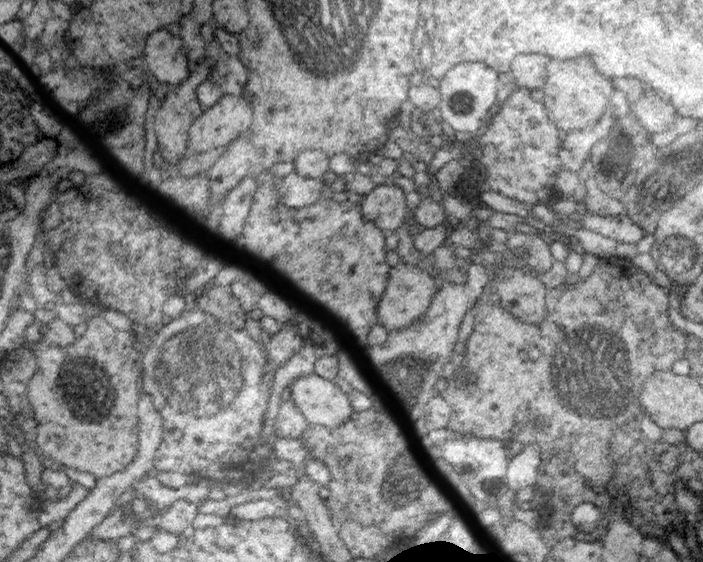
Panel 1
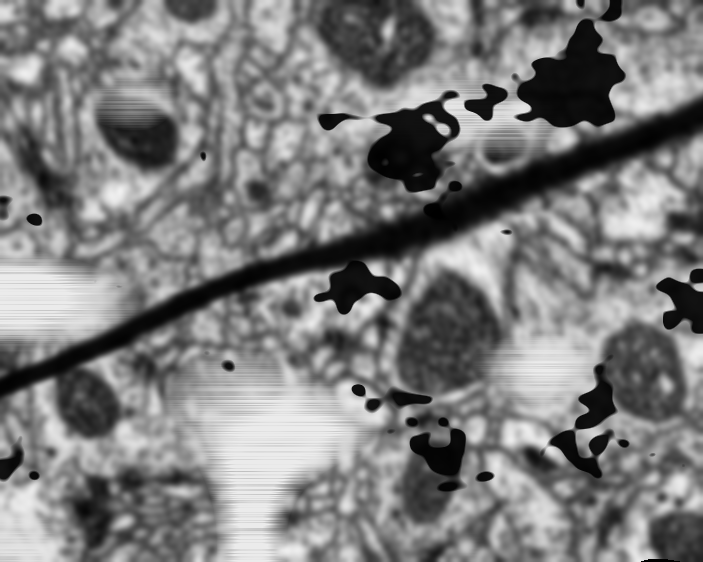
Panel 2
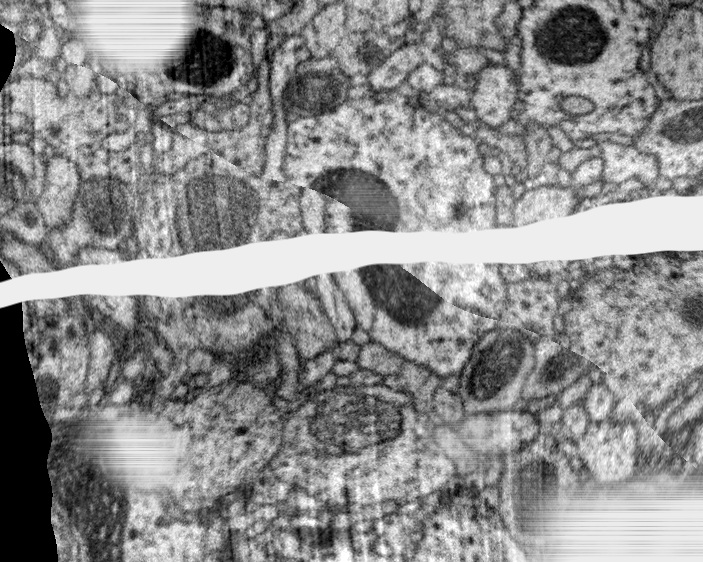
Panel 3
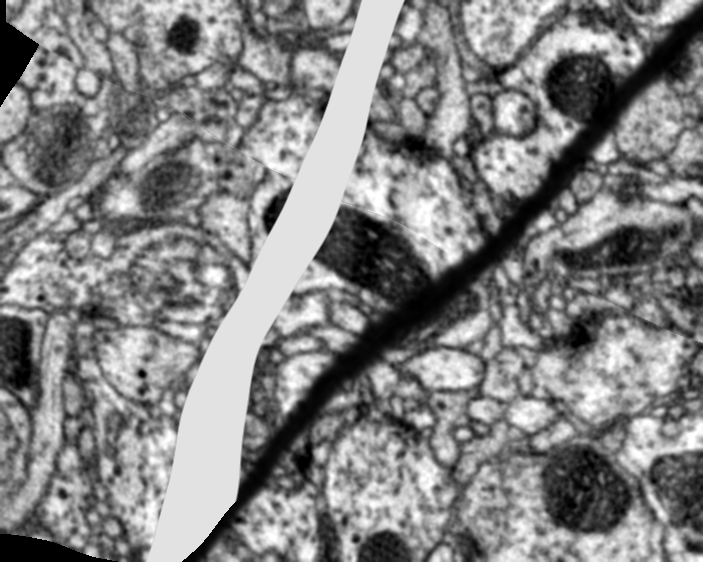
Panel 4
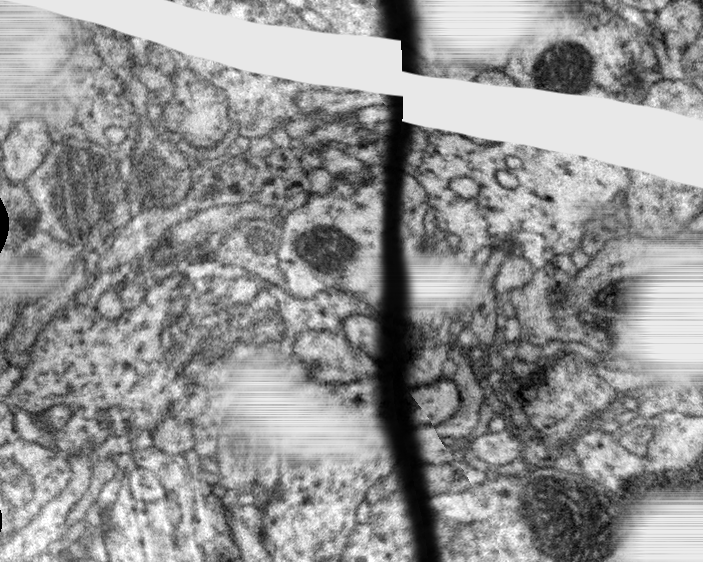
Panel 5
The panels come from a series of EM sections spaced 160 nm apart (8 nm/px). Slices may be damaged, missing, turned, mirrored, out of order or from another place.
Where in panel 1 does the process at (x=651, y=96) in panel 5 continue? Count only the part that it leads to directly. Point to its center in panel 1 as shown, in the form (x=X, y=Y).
(x=576, y=95)

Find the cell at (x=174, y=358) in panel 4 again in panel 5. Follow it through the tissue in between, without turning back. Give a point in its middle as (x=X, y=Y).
(x=174, y=435)

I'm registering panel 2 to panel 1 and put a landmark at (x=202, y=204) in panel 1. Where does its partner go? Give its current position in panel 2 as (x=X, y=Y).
(x=275, y=239)

